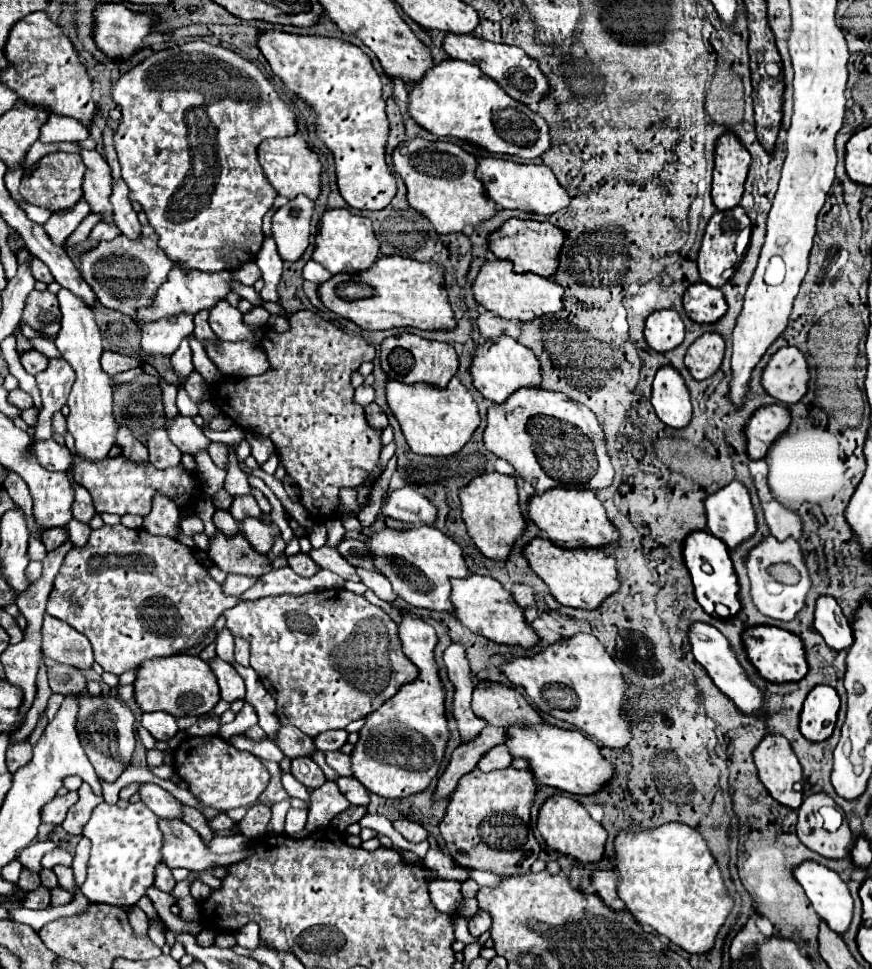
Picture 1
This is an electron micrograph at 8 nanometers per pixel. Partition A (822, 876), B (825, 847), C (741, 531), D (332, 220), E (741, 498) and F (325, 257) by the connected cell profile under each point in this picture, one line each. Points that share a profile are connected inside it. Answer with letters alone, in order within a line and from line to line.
A
B
C E
D F

